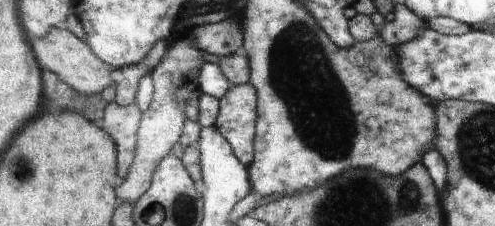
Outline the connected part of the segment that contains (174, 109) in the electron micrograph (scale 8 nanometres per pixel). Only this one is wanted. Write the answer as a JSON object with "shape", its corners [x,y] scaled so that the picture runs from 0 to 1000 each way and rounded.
{"shape":[[[362,164],[347,186],[331,235],[327,265],[305,310],[303,341],[313,385],[305,456],[287,496],[287,535],[279,571],[277,668],[271,721],[240,827],[240,872],[273,898],[309,810],[311,757],[329,699],[335,699],[349,642],[362,624],[374,553],[374,456],[390,403],[404,403],[398,323],[406,288],[406,226],[386,208],[384,173]]]}

